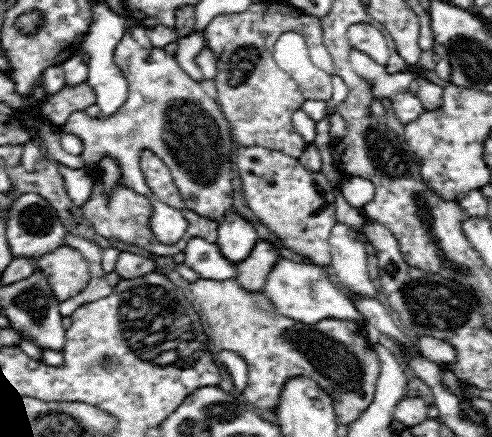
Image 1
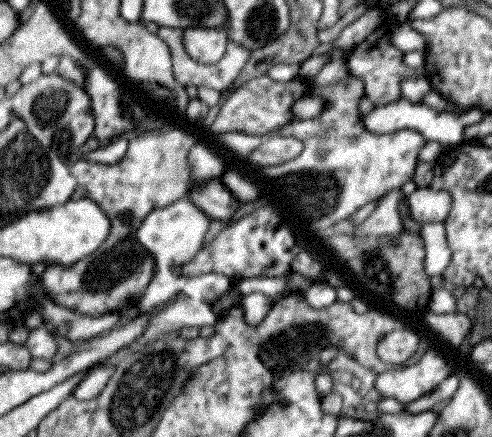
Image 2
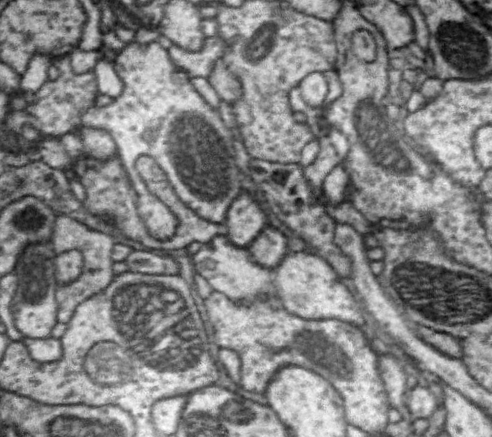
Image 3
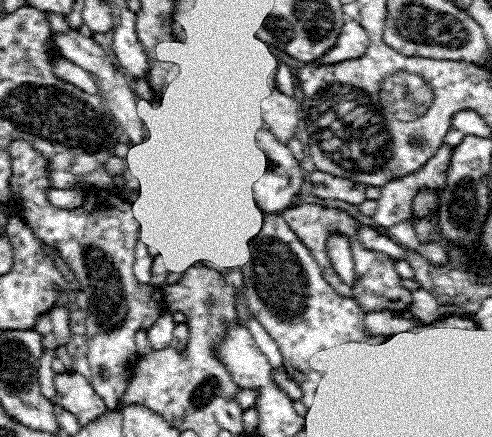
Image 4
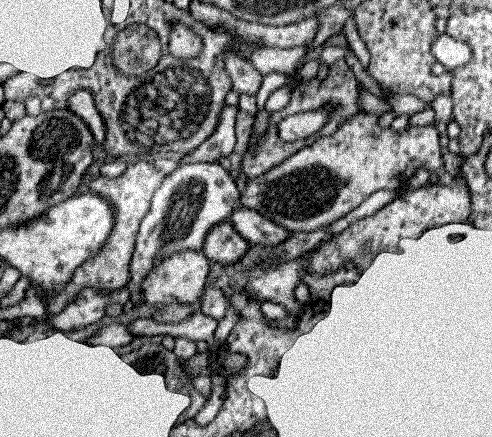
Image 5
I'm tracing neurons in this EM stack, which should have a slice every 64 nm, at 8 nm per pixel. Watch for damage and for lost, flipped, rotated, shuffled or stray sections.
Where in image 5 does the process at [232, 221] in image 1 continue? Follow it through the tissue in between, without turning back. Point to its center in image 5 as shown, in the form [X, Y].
[254, 227]

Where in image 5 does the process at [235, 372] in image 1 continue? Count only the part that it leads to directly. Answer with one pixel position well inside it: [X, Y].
[115, 169]

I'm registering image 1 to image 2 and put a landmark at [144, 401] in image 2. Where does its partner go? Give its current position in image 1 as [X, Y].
[445, 295]

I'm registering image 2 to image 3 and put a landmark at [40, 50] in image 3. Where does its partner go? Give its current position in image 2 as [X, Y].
[443, 51]

